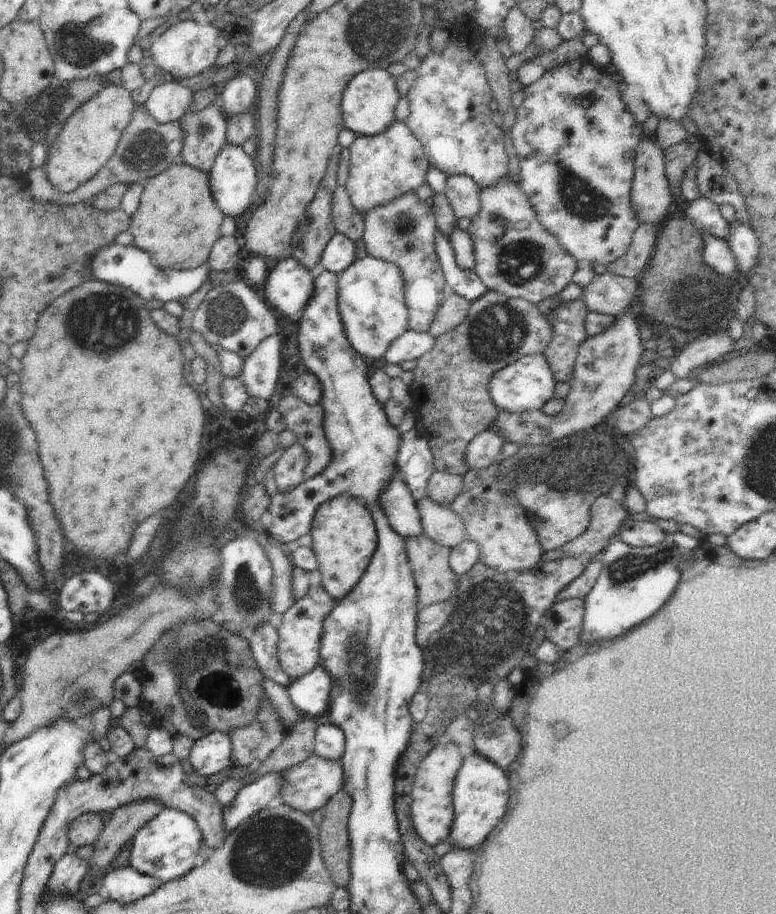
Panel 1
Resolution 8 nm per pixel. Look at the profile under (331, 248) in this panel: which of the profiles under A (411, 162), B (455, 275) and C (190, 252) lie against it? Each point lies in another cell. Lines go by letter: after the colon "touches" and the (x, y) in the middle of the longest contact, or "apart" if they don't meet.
A: apart
B: apart
C: apart

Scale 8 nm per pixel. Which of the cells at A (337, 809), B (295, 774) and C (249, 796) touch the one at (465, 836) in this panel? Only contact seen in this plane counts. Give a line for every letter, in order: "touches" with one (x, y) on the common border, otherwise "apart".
A: apart
B: apart
C: apart

